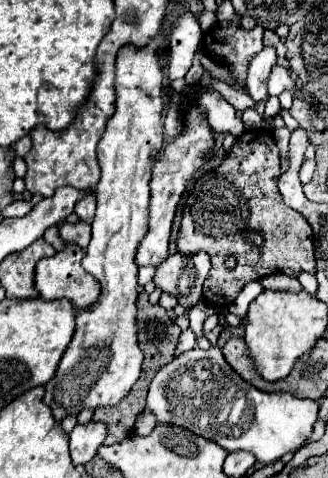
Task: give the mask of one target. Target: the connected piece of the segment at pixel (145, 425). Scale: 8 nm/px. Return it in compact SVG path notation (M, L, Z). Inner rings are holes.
M145 407L137 417L133 433L140 436L146 436L151 433L152 429L156 426L156 423L157 421L153 413Z

